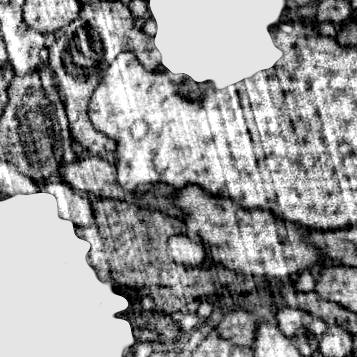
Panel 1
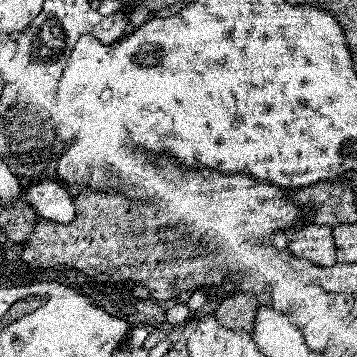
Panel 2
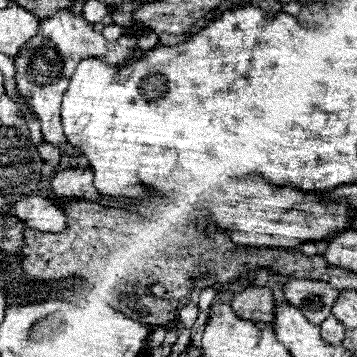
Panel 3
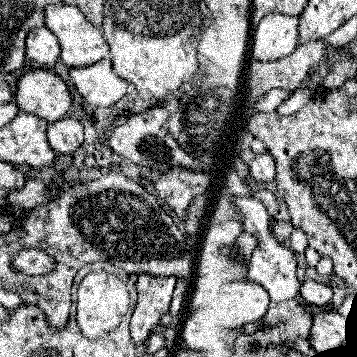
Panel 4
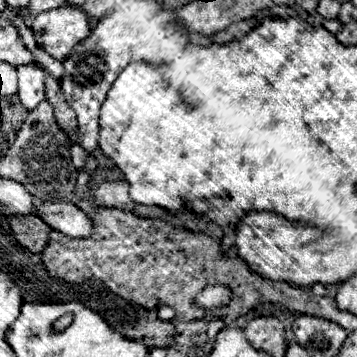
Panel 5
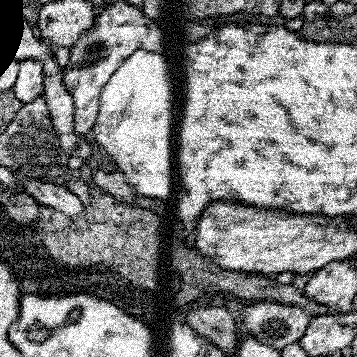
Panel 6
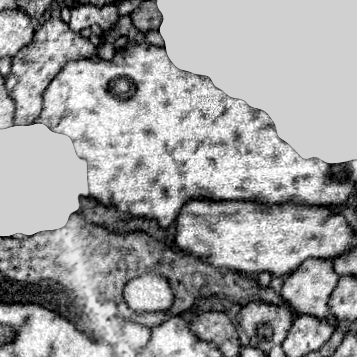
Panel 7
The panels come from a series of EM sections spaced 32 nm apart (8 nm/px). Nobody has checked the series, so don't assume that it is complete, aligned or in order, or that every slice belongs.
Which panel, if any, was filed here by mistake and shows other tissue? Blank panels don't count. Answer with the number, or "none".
4

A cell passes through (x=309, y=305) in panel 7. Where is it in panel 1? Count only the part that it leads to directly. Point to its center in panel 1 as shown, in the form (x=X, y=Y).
(x=345, y=285)

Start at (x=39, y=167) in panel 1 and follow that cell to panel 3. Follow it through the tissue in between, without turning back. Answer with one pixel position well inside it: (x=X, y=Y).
(x=8, y=158)

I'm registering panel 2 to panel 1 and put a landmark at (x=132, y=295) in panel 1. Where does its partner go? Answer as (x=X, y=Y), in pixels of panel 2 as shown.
(x=120, y=285)

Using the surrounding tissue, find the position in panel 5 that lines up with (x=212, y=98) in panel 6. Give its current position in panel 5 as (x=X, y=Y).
(x=246, y=99)

